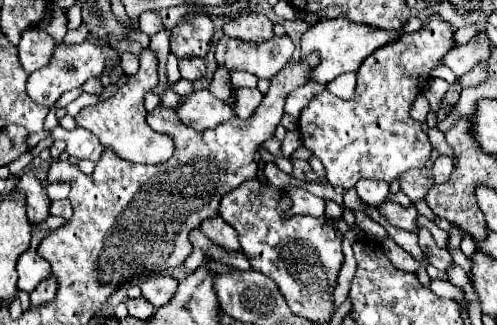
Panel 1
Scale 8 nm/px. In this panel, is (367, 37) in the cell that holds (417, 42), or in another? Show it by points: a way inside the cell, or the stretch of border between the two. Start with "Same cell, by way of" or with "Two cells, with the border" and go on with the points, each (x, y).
Two cells, with the border (356, 72), (360, 69), (361, 63), (371, 53), (374, 53), (382, 46), (394, 43), (405, 35), (417, 33), (422, 27)

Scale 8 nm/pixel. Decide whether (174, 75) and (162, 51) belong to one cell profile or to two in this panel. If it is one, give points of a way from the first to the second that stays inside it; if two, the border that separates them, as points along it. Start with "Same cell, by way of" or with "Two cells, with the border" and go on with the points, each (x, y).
Two cells, with the border (170, 54), (169, 58), (167, 59), (167, 65), (165, 65), (165, 69), (167, 69), (167, 79), (169, 79), (170, 84)

